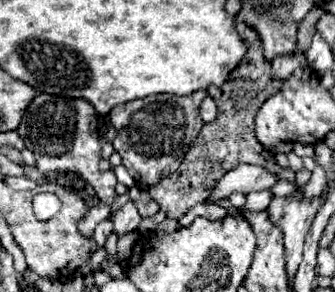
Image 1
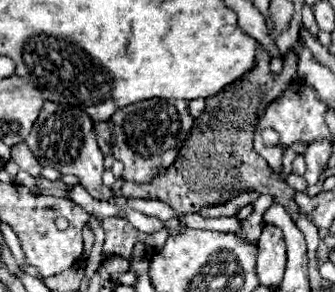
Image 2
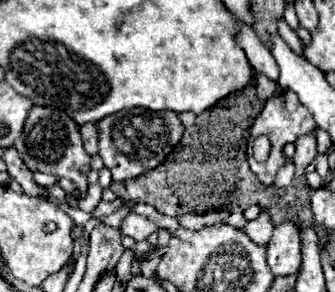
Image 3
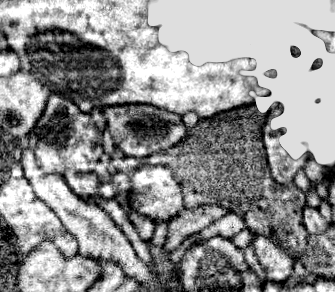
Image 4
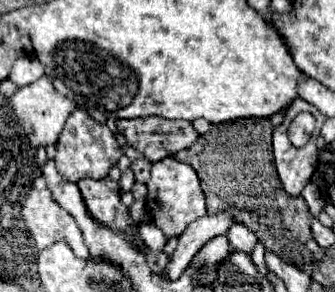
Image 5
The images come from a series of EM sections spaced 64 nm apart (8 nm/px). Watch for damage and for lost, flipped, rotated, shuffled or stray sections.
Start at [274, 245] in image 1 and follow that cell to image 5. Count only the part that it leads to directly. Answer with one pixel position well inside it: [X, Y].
[296, 281]

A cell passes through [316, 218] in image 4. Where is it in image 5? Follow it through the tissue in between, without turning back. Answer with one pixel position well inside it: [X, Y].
[324, 236]

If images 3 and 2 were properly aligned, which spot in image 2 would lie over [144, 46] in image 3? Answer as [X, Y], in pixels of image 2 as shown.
[153, 43]

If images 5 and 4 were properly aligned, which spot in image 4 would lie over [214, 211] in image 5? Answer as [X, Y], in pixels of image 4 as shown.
[196, 207]

